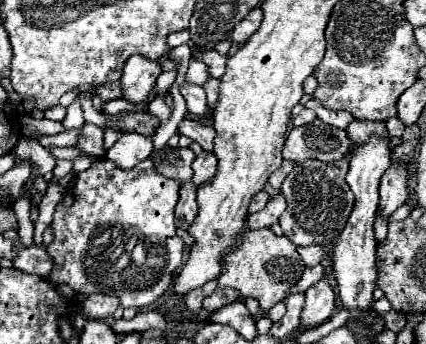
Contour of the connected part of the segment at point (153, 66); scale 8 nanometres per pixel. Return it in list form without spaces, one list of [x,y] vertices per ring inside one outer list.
[[[132,55],[126,61],[124,73],[122,73],[124,99],[132,103],[144,101],[150,95],[160,73],[162,73],[162,67],[158,61],[146,59],[144,55]]]

